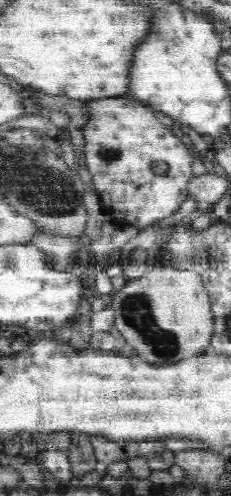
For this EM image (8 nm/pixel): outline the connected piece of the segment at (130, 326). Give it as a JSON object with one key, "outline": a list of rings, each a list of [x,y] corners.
{"outline":[[[166,259],[162,265],[152,268],[142,277],[127,282],[122,289],[113,292],[112,296],[110,307],[116,312],[115,326],[140,354],[140,358],[149,364],[155,367],[176,365],[175,363],[179,361],[201,356],[206,347],[210,347],[212,337],[215,335],[210,290],[194,272],[174,269]]]}

